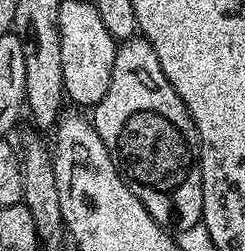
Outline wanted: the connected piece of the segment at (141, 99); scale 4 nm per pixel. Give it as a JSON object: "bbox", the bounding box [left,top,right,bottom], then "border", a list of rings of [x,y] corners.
{"bbox":[91,34,202,234],"border":[[[138,34],[130,40],[120,41],[107,94],[103,94],[98,104],[92,105],[91,112],[93,129],[103,138],[103,146],[107,146],[125,185],[139,202],[143,202],[151,218],[158,220],[162,228],[177,234],[202,223],[201,140],[197,137],[197,127],[171,82],[167,82],[167,74],[163,74],[163,66],[159,66],[159,57],[144,36]]]}

